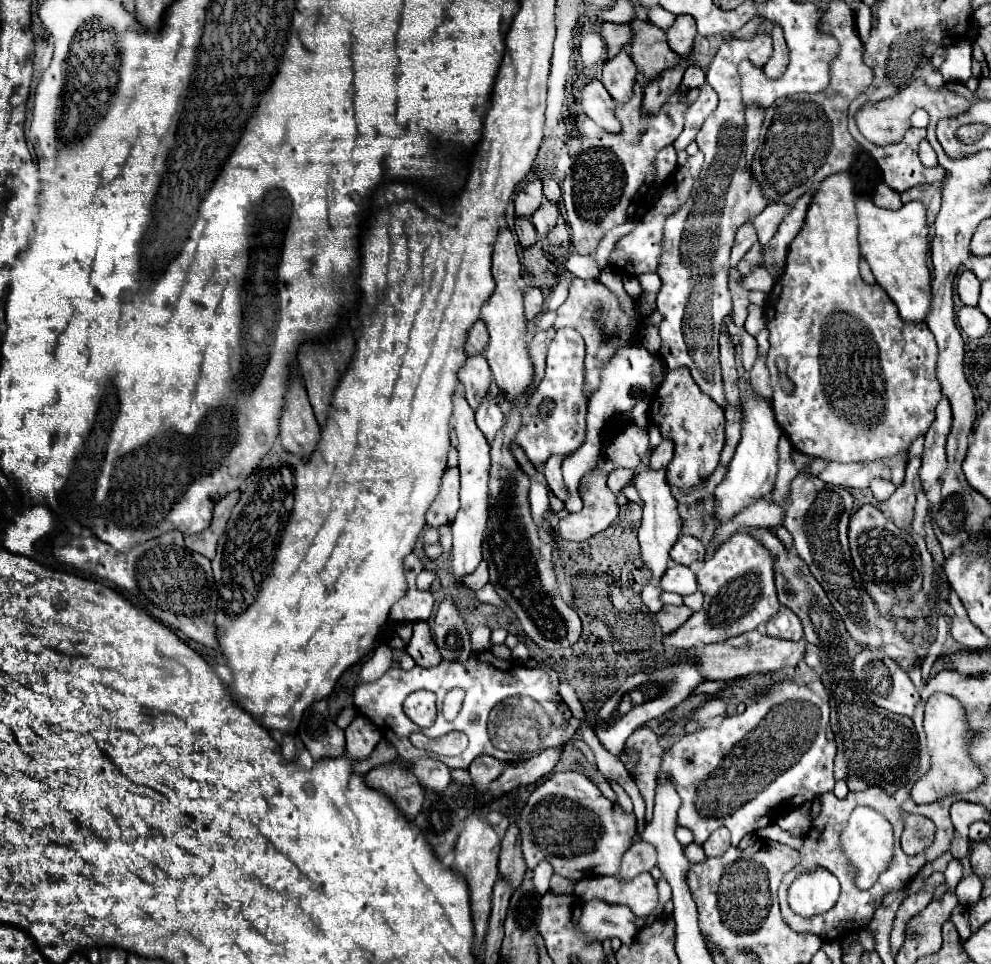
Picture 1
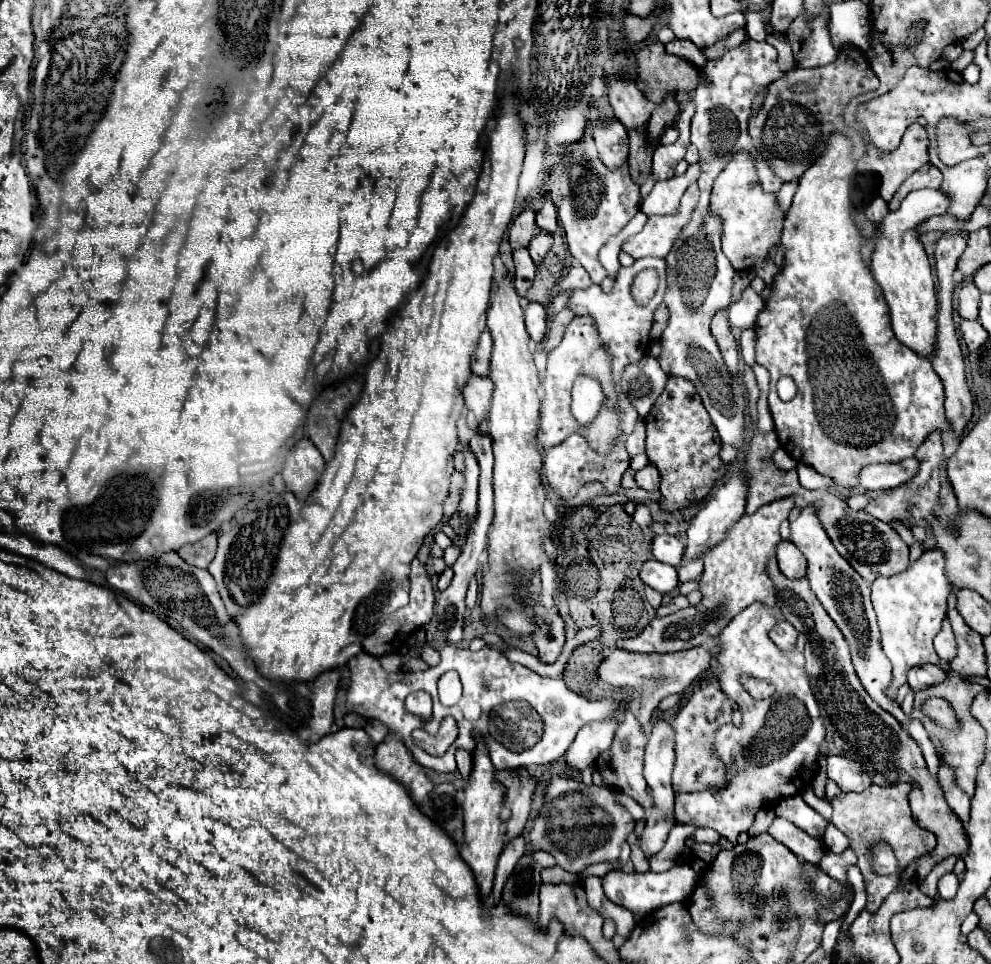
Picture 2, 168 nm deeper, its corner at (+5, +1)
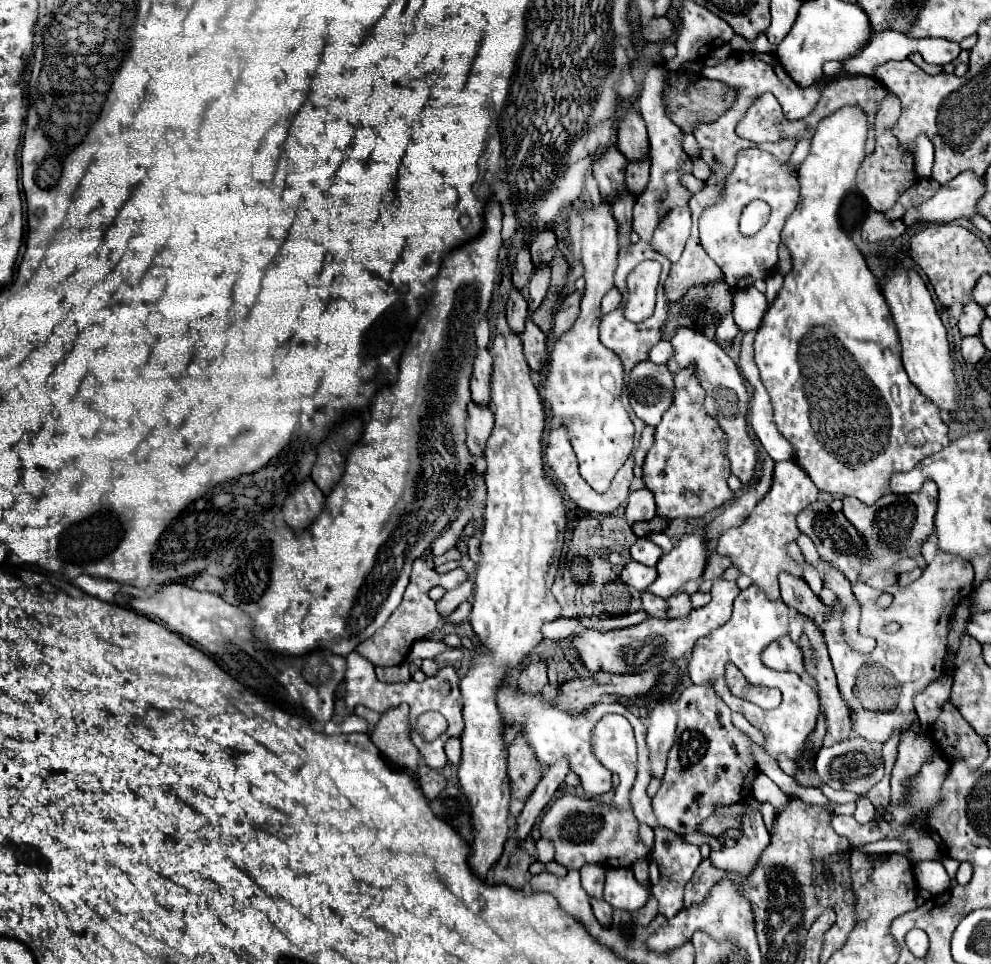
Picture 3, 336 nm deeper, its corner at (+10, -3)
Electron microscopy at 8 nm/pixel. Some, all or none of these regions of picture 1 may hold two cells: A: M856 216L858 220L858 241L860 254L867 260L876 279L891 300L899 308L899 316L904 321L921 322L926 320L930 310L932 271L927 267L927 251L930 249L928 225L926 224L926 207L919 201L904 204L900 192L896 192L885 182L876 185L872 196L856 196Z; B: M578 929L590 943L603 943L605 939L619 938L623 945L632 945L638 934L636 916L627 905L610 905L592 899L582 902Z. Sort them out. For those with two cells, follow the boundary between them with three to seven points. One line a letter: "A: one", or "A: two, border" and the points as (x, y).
A: two, border (871, 197), (878, 206), (889, 209), (899, 208), (903, 203)
B: one

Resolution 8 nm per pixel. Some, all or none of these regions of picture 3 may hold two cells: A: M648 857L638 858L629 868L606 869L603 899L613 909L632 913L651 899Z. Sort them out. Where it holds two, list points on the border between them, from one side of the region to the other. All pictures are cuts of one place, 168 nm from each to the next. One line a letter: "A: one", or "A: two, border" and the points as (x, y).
A: two, border (630, 869), (640, 882), (649, 887)

